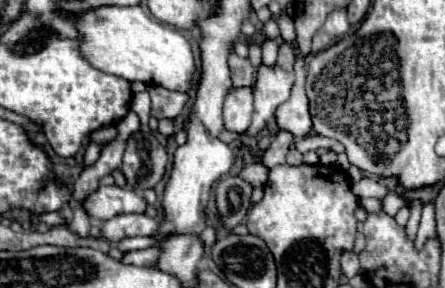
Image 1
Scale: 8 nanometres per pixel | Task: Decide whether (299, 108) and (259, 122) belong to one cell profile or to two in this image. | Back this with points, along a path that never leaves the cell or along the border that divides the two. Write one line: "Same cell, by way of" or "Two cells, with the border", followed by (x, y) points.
Two cells, with the border (275, 117), (277, 108), (283, 102), (286, 102), (289, 99), (290, 91), (293, 87), (296, 78), (294, 73), (294, 65), (296, 59)

